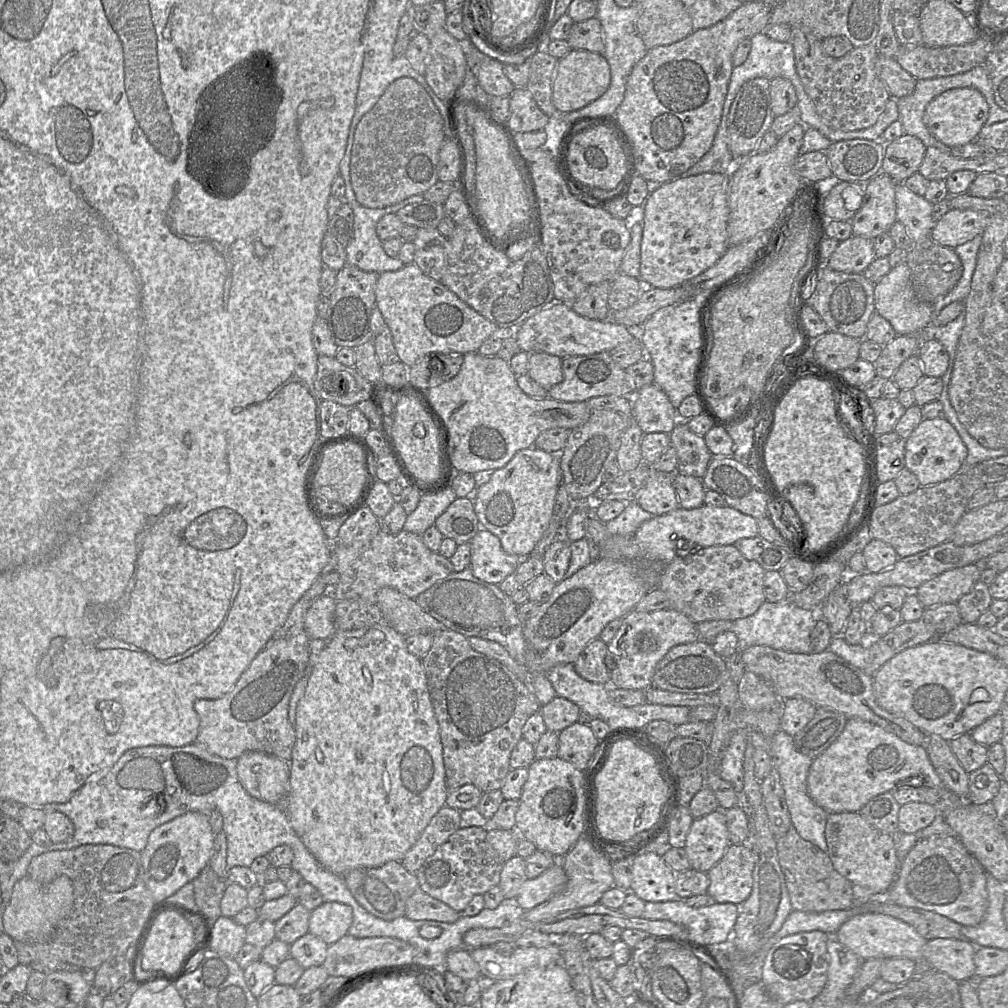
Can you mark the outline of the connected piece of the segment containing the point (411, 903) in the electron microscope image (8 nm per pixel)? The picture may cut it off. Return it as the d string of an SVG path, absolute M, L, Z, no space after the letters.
M418 888L407 900L405 917L410 920L457 921L462 914Z

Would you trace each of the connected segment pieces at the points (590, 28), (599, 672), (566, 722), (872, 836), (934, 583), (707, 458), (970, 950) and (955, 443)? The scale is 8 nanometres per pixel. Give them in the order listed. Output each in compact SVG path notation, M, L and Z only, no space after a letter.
M594 17L574 23L566 41L571 50L588 50L602 54L604 40L600 21Z
M600 637L592 640L573 663L575 671L584 679L610 685L610 672L606 665L608 646Z
M556 696L539 709L547 730L555 732L560 732L577 722L580 711L575 703L560 696Z
M840 812L828 814L825 839L828 847L827 854L833 867L852 884L859 884L877 894L884 894L891 888L898 875L898 856L892 834L879 830L859 812Z
M968 564L950 569L922 583L913 592L924 608L955 603L979 580L980 565Z
M679 421L669 436L678 457L675 473L702 479L713 458L704 437L693 433L687 426L687 421Z
M930 939L924 946L923 960L930 968L962 982L975 977L976 949L977 947L966 939Z
M945 418L923 419L905 442L905 467L919 481L920 486L931 486L948 480L964 469L967 448L955 428Z

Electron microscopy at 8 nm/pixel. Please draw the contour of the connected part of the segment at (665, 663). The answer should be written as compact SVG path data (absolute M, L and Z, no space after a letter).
M700 639L672 647L656 665L651 686L678 693L704 694L716 692L726 679L725 659L714 651L709 641Z

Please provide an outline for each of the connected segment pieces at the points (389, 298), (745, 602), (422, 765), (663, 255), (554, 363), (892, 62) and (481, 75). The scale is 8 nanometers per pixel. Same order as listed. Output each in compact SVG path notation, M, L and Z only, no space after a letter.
M415 263L406 264L397 271L387 271L378 275L376 305L392 333L393 343L399 360L407 367L411 367L419 358L423 358L426 355L434 356L429 359L430 361L439 359L433 354L478 352L482 343L491 335L502 340L516 338L519 330L519 325L498 327L462 301L440 281L425 275Z
M734 545L701 548L684 557L675 556L669 564L662 564L659 588L668 596L671 609L679 611L694 623L707 620L734 621L754 614L766 601L763 582L765 570L756 561L746 559Z
M385 622L356 630L335 631L329 639L325 639L328 640L327 644L312 668L304 695L296 708L296 742L289 761L290 784L283 809L291 827L310 853L323 867L340 876L359 867L373 868L389 861L402 861L430 820L446 805L449 791L445 779L439 725L421 659L408 651L405 638Z
M702 173L662 184L646 198L634 218L642 223L640 280L644 287L668 289L680 287L711 268L729 246L727 224L728 173Z
M545 352L530 353L528 375L544 389L549 390L564 378L562 360Z
M880 54L877 58L877 74L888 88L891 98L912 94L917 83L917 79L905 71L895 58Z
M490 57L481 58L478 63L478 82L490 96L510 96L515 87L506 77L503 64Z

